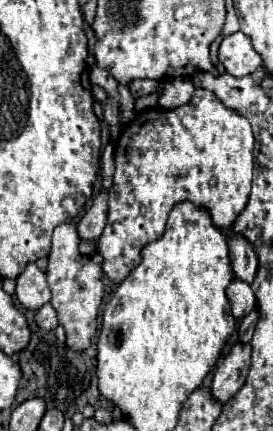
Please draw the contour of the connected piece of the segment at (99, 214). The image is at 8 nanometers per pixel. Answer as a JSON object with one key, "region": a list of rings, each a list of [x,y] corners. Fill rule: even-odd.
{"region":[[[99,192],[91,208],[79,220],[77,230],[79,230],[81,240],[99,240],[107,222],[107,200],[109,200],[109,192]]]}

